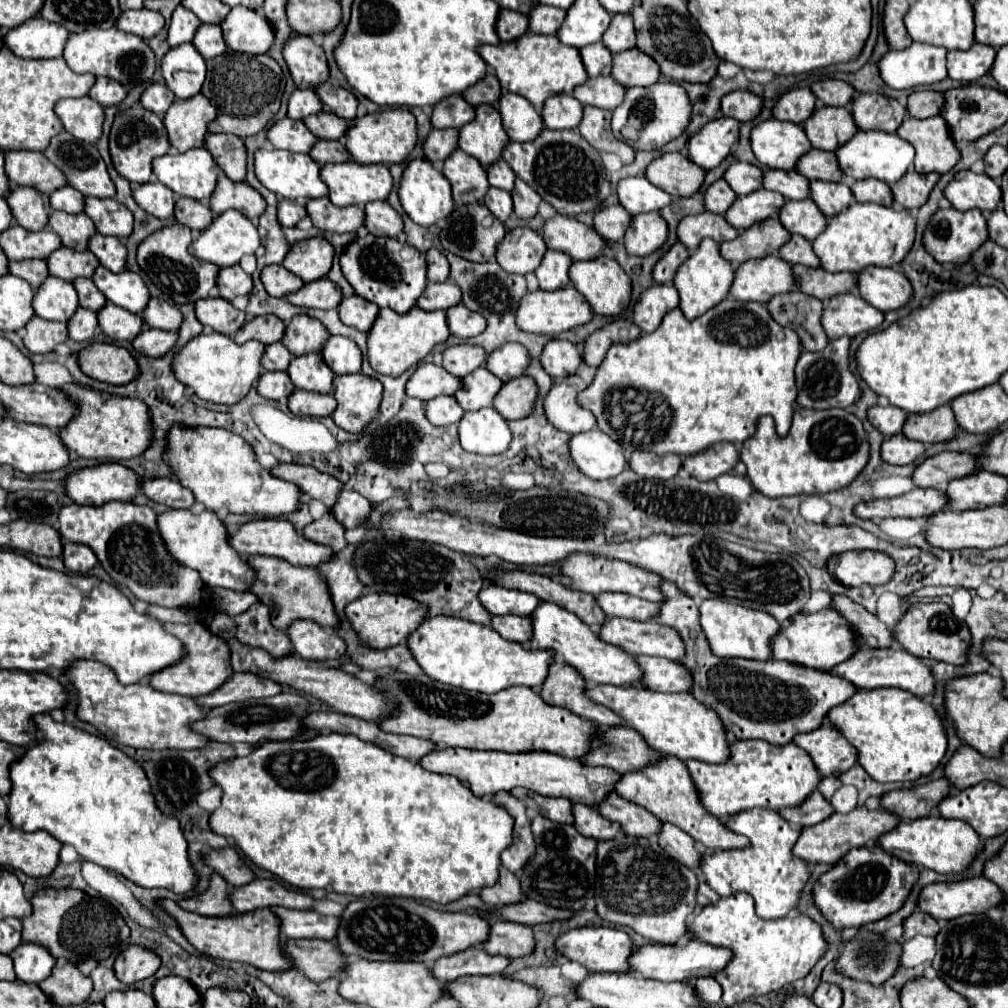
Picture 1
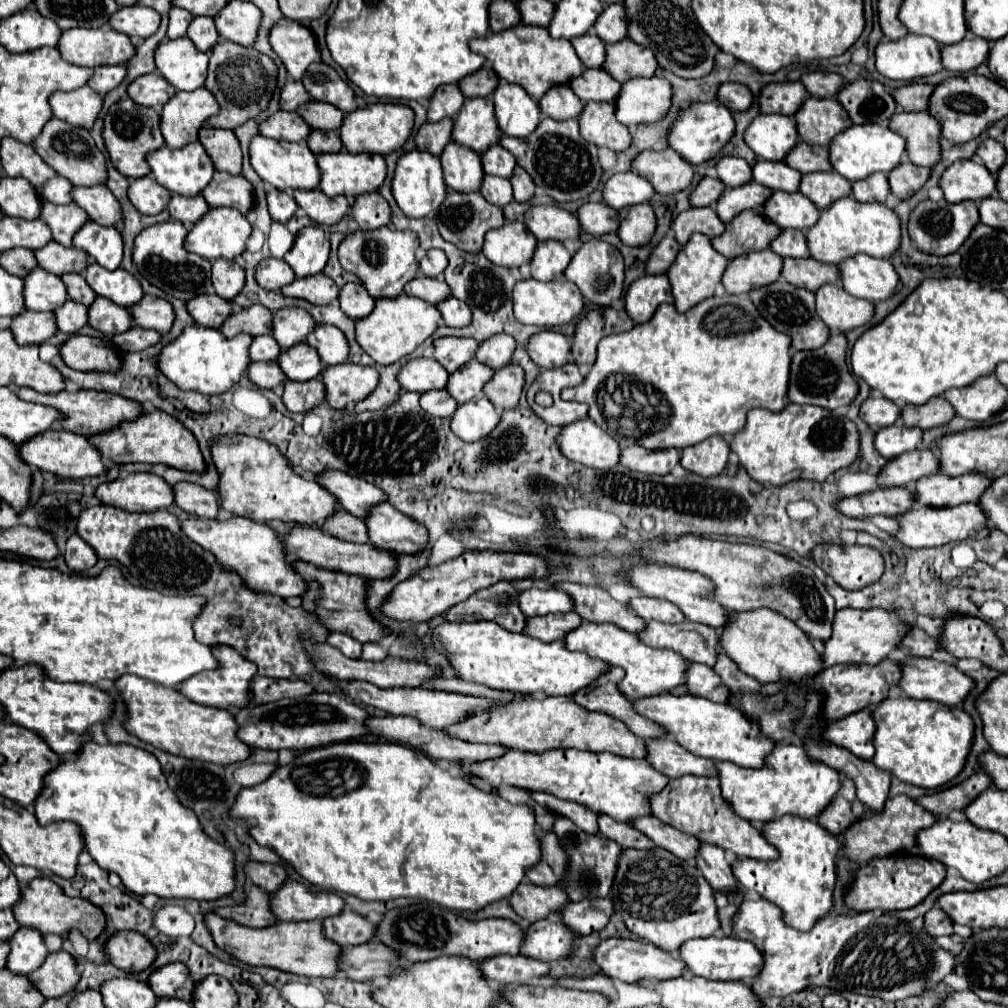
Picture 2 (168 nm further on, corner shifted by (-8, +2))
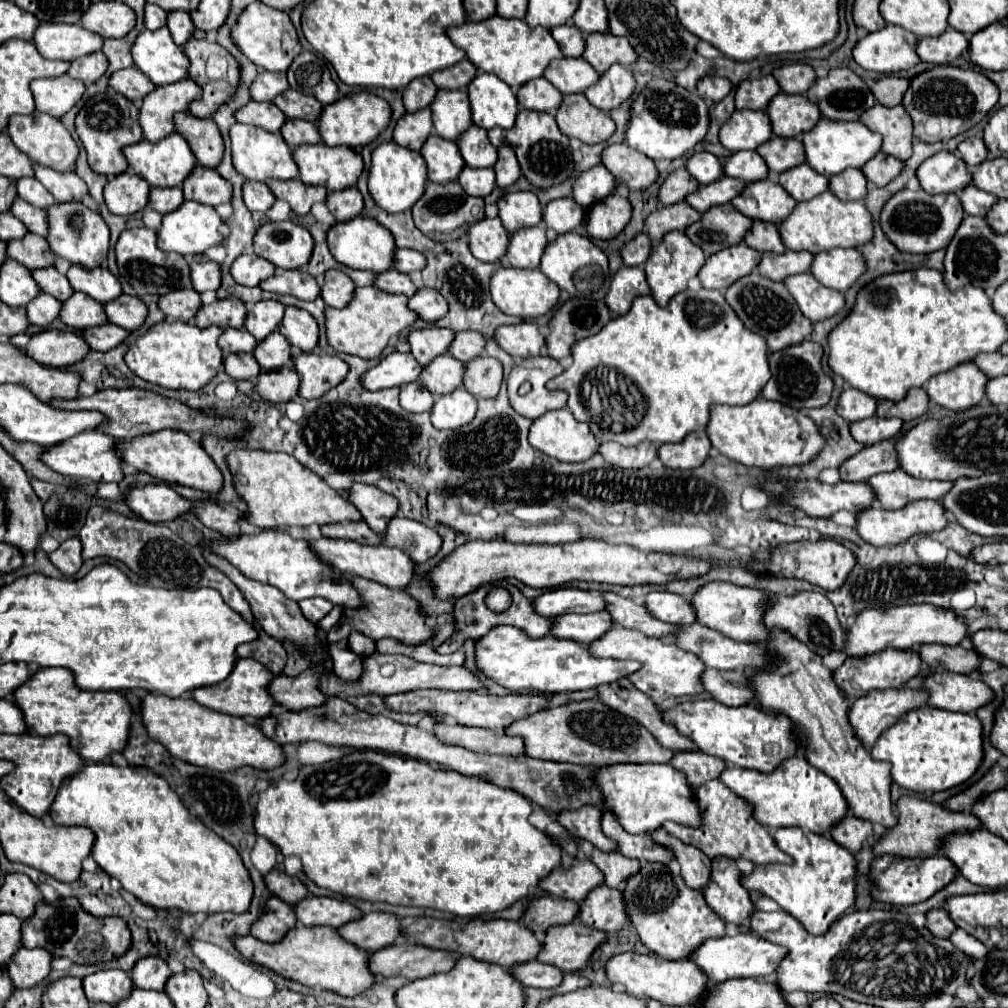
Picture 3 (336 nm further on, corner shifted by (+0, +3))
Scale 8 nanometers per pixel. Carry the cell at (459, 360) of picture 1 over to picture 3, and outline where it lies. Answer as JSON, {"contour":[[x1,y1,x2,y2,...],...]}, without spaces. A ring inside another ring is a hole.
{"contour":[[414,329,408,333,410,353,420,365,428,365,436,355,442,355,452,341,454,331,448,329]]}

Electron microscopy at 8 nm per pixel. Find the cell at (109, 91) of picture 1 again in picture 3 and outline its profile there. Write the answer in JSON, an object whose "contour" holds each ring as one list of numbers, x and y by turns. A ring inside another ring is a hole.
{"contour":[[96,51,96,53,84,55,80,59,72,59,68,75,72,79,80,79,86,85,90,85,90,83,96,83,104,75,106,67,108,67,108,59,104,57,102,51]]}

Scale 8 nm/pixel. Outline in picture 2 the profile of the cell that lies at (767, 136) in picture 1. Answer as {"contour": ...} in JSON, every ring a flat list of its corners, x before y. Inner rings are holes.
{"contour":[[760,114,748,126,744,140,758,158,780,162,798,144,796,120,782,114]]}

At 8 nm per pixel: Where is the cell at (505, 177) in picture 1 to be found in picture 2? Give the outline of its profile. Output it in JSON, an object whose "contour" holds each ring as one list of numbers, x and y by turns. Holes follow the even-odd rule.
{"contour":[[492,146,488,148,488,152,482,154,482,166,484,166,484,172,490,176,510,178,516,168,516,158,502,146]]}

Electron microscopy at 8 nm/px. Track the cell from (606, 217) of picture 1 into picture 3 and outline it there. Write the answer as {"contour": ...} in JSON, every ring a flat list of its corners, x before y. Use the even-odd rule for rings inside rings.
{"contour":[[570,197,554,199,542,209,542,223,556,233,566,233,584,223,584,207,572,203]]}

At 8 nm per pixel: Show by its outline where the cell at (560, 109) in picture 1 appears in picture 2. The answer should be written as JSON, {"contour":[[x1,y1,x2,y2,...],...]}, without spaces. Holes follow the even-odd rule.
{"contour":[[562,84,560,88,552,88,544,100,538,102,542,116,554,118,554,120,578,120,580,112,584,108,582,100,572,92,568,84]]}

